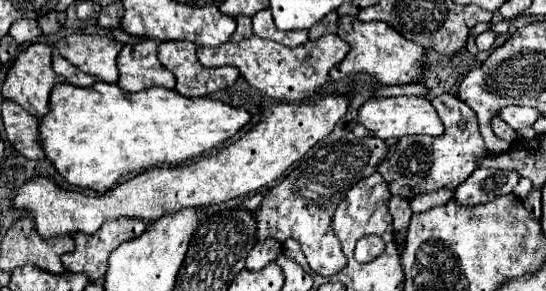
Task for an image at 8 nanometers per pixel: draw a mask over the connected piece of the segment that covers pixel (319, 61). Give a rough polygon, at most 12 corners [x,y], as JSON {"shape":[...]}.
{"shape":[[323,34],[295,48],[251,36],[199,46],[253,88],[299,102],[325,88],[349,46]]}

